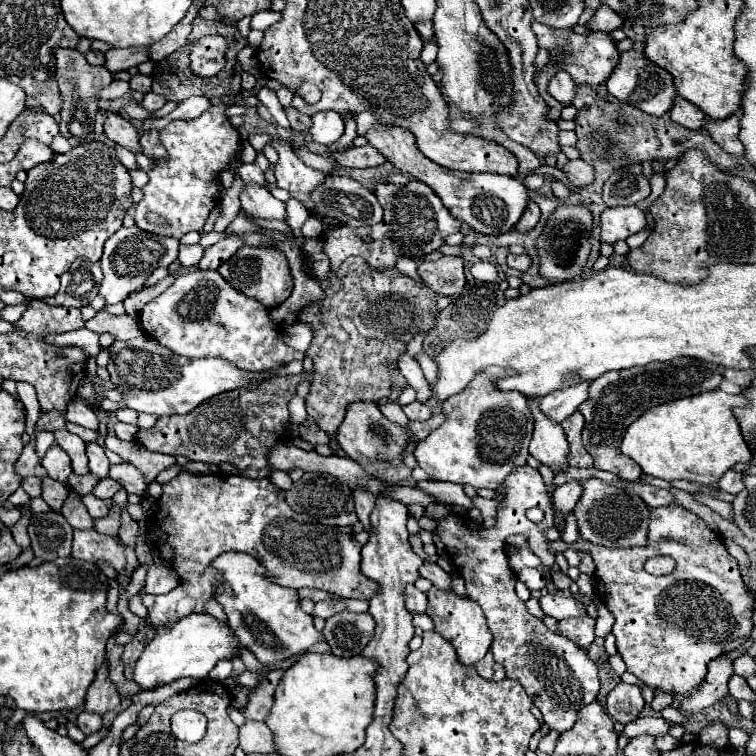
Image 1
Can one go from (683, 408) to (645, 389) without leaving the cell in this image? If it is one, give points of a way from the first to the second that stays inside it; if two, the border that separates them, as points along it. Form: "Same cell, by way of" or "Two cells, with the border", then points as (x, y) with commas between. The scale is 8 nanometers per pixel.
Two cells, with the border (622, 439), (626, 429), (648, 409), (653, 409), (658, 405), (683, 399), (684, 397), (698, 395), (698, 393), (719, 389)

